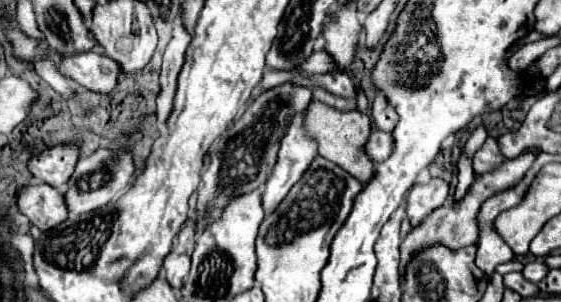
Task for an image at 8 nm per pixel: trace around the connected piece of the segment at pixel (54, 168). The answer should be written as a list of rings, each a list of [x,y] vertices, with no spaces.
[[[55,145],[41,155],[29,159],[29,171],[33,177],[43,179],[51,187],[65,185],[73,175],[75,163],[79,159],[79,147],[75,145]]]

